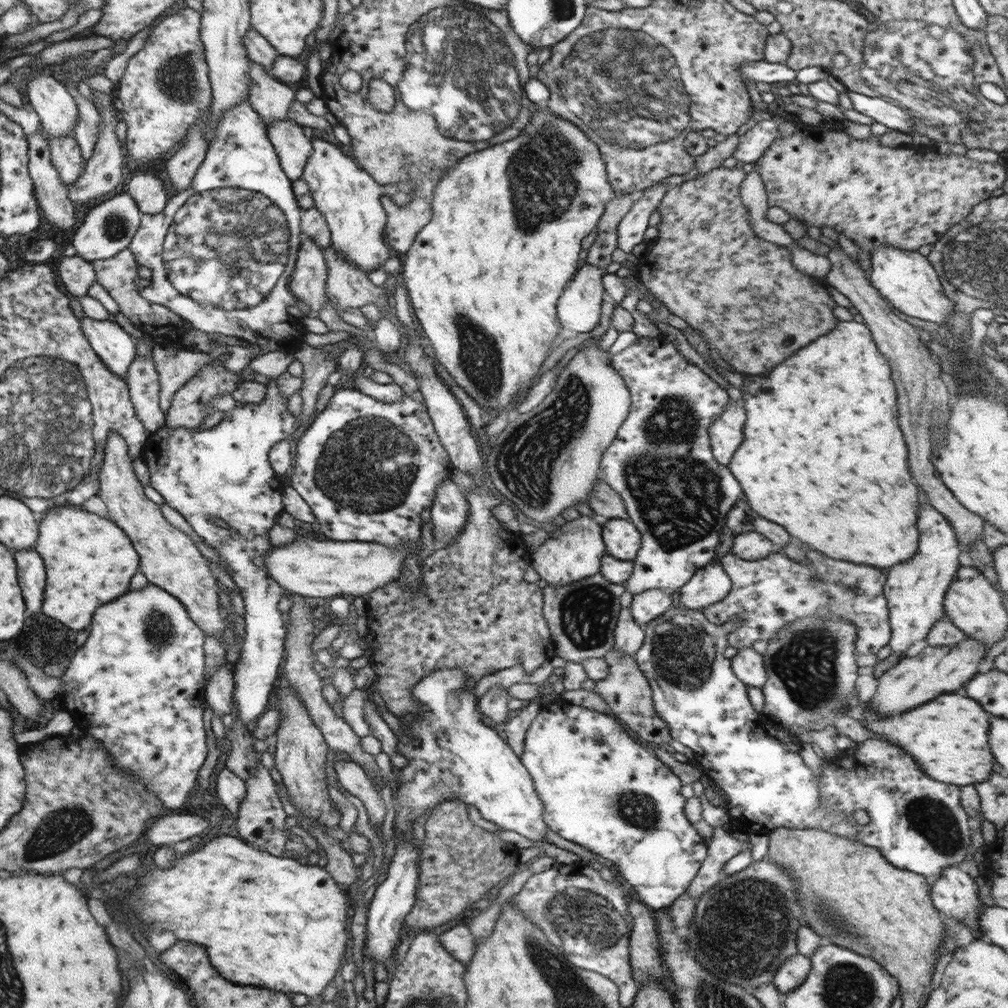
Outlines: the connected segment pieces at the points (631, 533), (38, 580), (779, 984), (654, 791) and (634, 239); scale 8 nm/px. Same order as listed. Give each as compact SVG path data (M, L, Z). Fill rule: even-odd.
M615 518L601 526L607 554L620 560L634 560L641 545L641 534L628 519Z
M34 548L26 552L18 551L18 568L22 568L22 592L26 592L26 604L30 604L30 616L40 610L46 586L44 562Z
M800 953L793 954L781 967L777 968L772 984L782 996L785 996L808 978L810 969L810 957Z
M563 699L548 703L540 708L530 728L526 731L520 759L530 773L534 790L543 802L543 821L547 828L556 832L558 836L562 836L564 840L583 846L586 850L611 862L613 869L618 870L618 874L622 875L622 879L630 885L631 890L634 889L634 892L638 894L638 899L646 907L652 910L668 909L674 905L677 898L687 892L692 880L707 858L707 841L698 835L696 828L684 815L684 804L687 799L680 793L683 784L678 776L669 769L669 766L660 762L650 749L644 747L634 736L630 735L628 729L616 717L582 707L582 704L567 703Z
M662 181L643 190L631 209L624 215L617 228L617 248L630 253L636 244L644 241L644 232L649 227L648 220L657 209L670 186Z

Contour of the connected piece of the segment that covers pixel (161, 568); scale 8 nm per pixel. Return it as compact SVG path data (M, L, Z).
M116 432L110 434L105 446L105 455L99 470L99 489L97 496L108 509L108 516L118 520L118 524L129 533L136 544L140 558L142 558L142 572L153 585L158 585L175 597L188 609L189 616L206 631L206 634L215 636L219 644L224 640L222 631L225 627L225 618L218 614L218 584L216 578L210 574L210 568L200 554L195 542L182 531L170 526L152 500L144 496L144 488L140 486L132 460L126 452L129 445Z

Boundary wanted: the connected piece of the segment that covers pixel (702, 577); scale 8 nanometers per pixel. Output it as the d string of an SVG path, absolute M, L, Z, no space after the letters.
M714 563L699 568L678 592L682 606L702 611L726 598L731 588L731 578L723 565Z

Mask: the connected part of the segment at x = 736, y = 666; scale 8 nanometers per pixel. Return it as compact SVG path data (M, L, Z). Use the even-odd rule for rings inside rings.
M750 648L738 649L738 653L730 659L734 674L747 686L762 688L766 676L763 656Z

